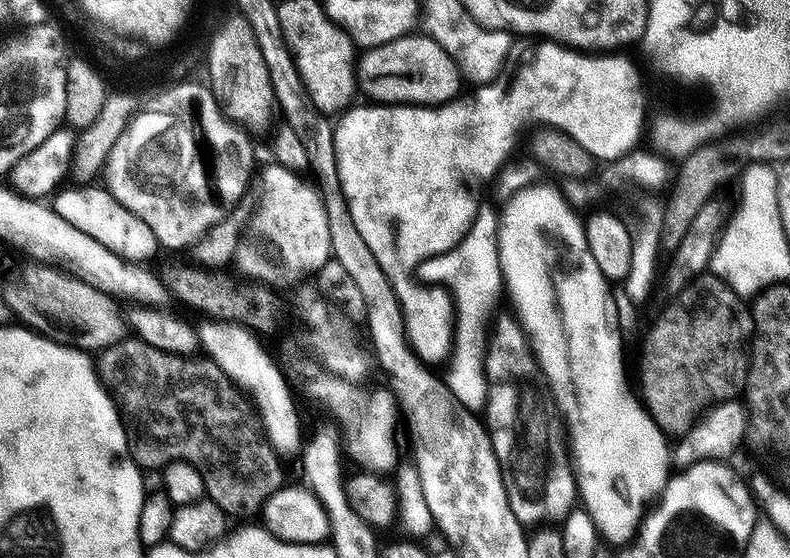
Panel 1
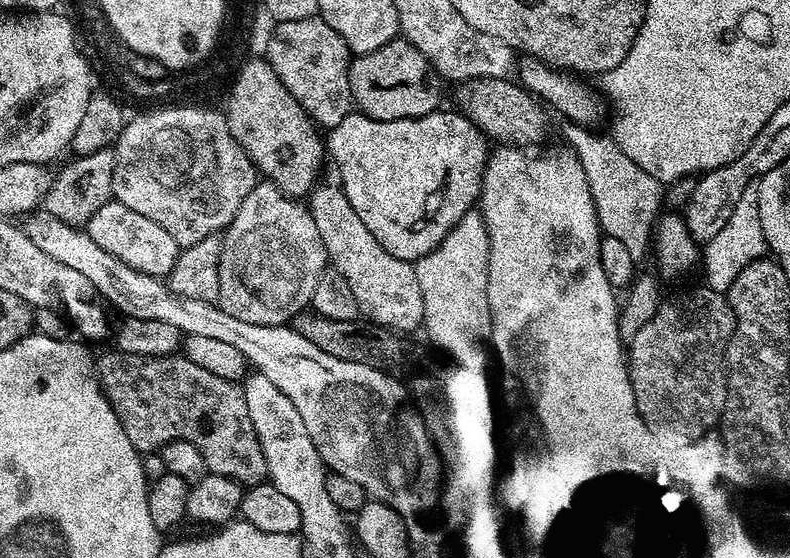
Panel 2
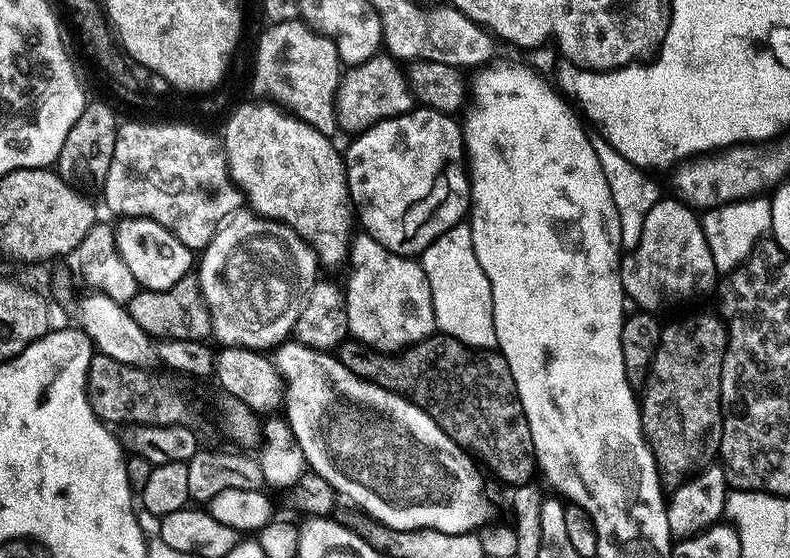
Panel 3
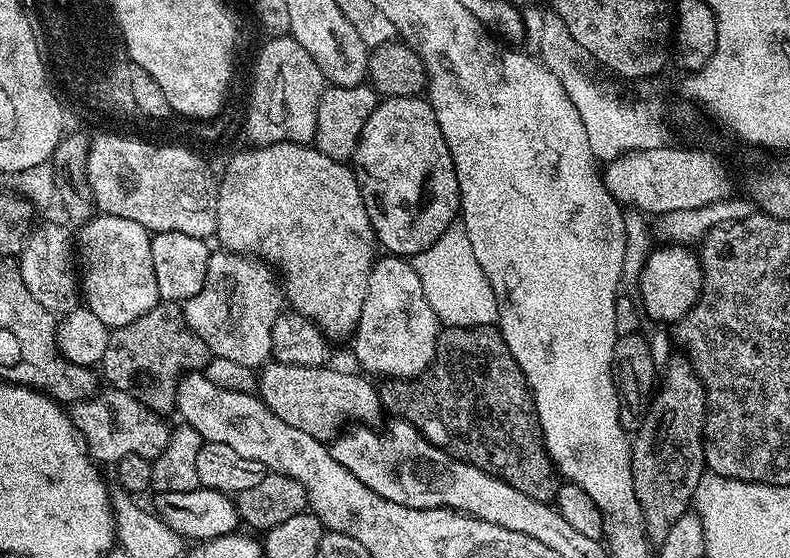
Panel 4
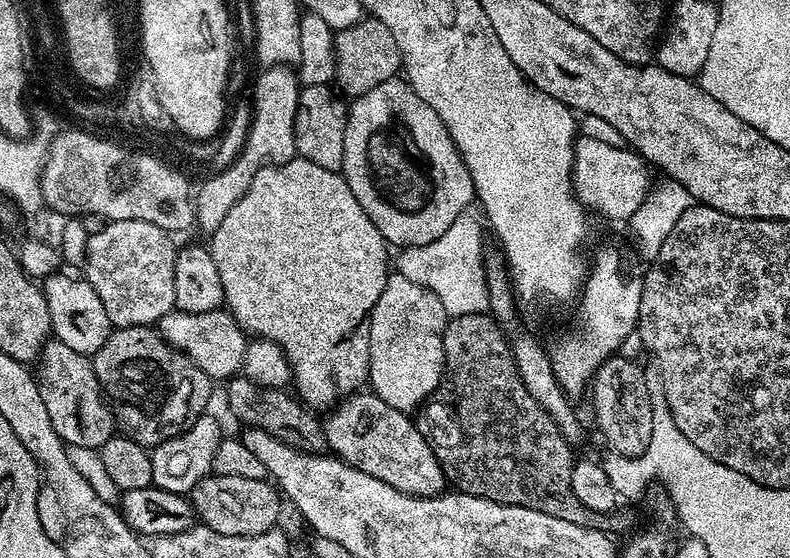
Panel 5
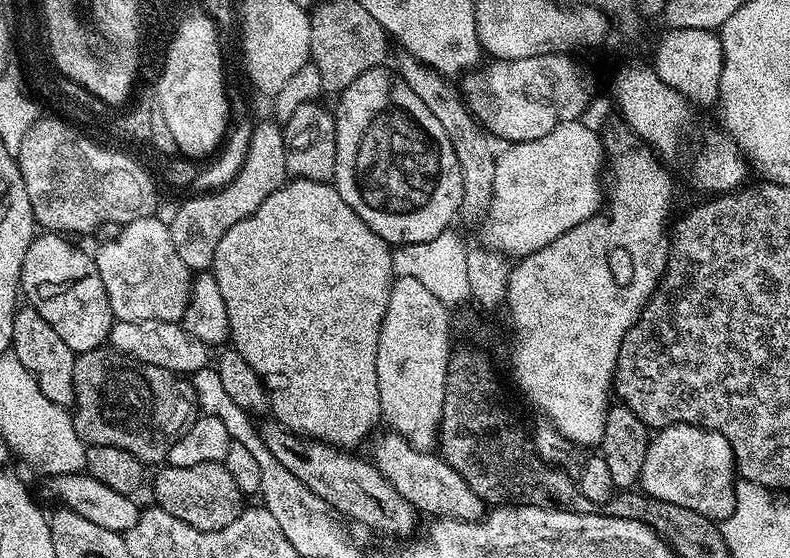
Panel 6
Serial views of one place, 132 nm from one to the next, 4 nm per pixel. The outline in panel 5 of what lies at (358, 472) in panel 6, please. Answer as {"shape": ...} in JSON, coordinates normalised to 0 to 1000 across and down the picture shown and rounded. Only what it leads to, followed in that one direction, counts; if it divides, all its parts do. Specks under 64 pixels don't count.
{"shape":[[[300,670],[282,690],[284,717],[289,731],[305,753],[305,762],[316,767],[334,767],[347,785],[362,792],[385,810],[411,808],[410,771],[396,733],[386,728],[368,701],[358,695],[329,695],[319,679]]]}

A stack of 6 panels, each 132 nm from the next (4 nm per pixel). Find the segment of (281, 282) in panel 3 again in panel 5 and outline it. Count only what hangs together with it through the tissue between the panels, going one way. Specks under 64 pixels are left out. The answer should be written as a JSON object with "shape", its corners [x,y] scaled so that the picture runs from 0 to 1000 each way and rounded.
{"shape":[[[272,552],[256,563],[219,556],[200,575],[200,593],[211,616],[230,627],[271,685],[287,685],[309,658],[315,604],[287,556]]]}

